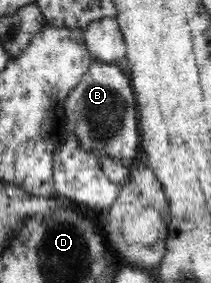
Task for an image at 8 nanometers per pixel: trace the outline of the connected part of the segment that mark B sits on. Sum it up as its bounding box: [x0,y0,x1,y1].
[64,59,141,164]

